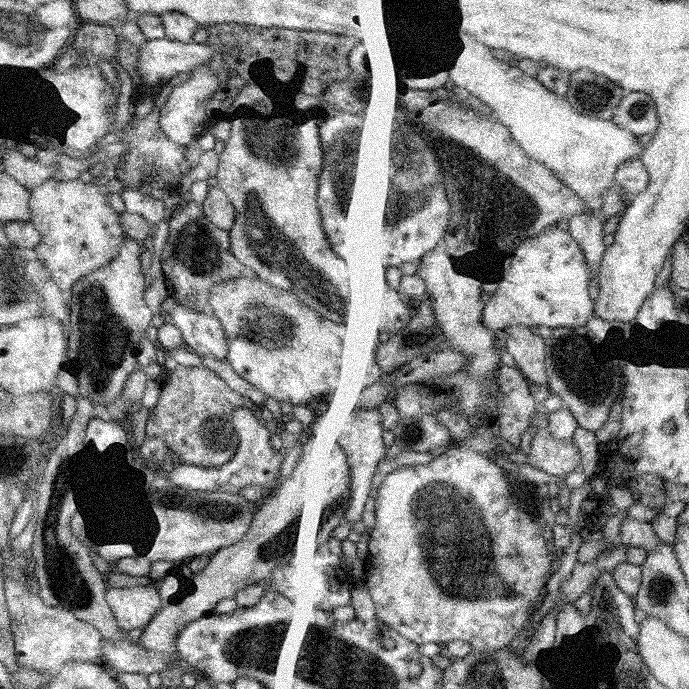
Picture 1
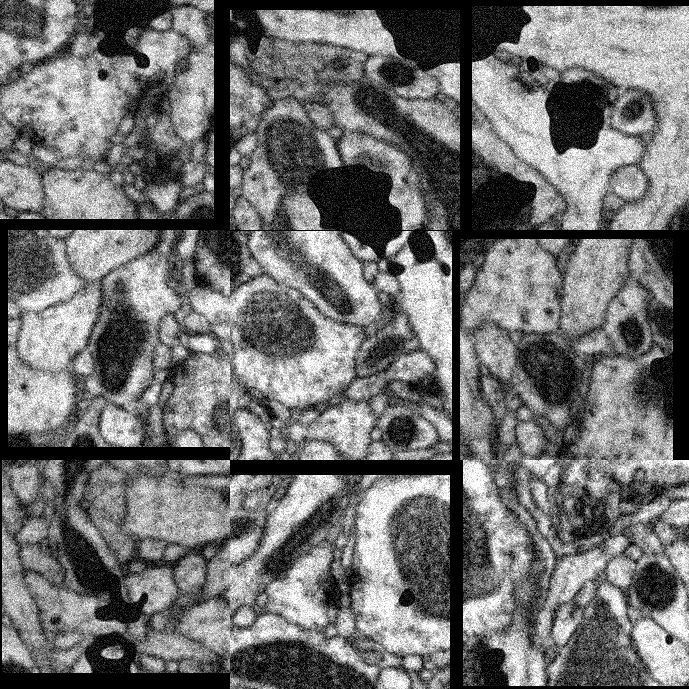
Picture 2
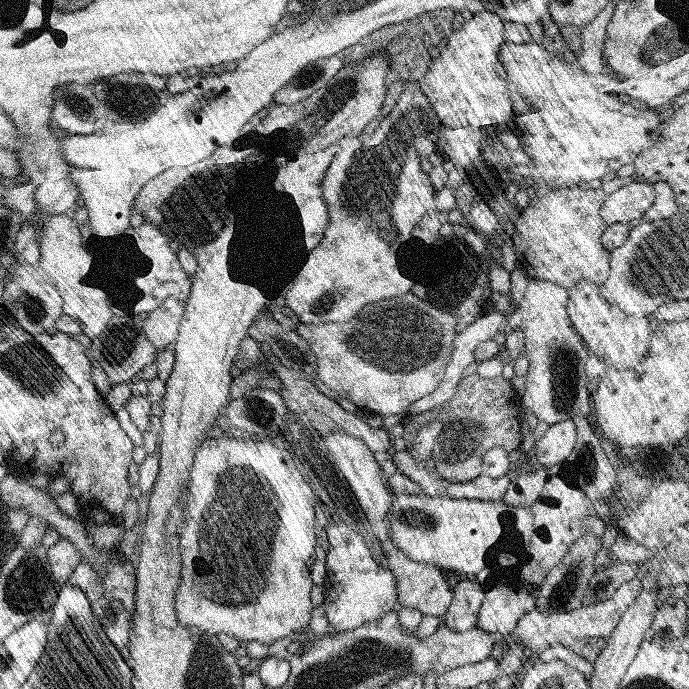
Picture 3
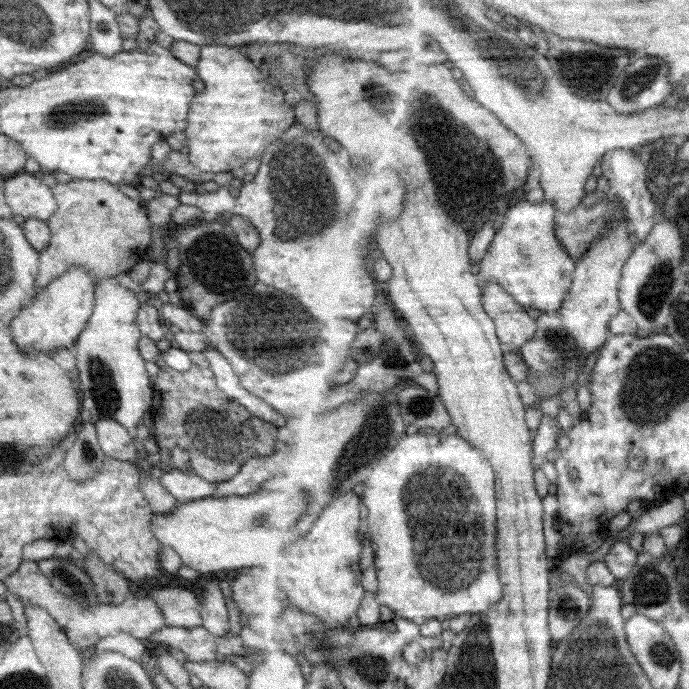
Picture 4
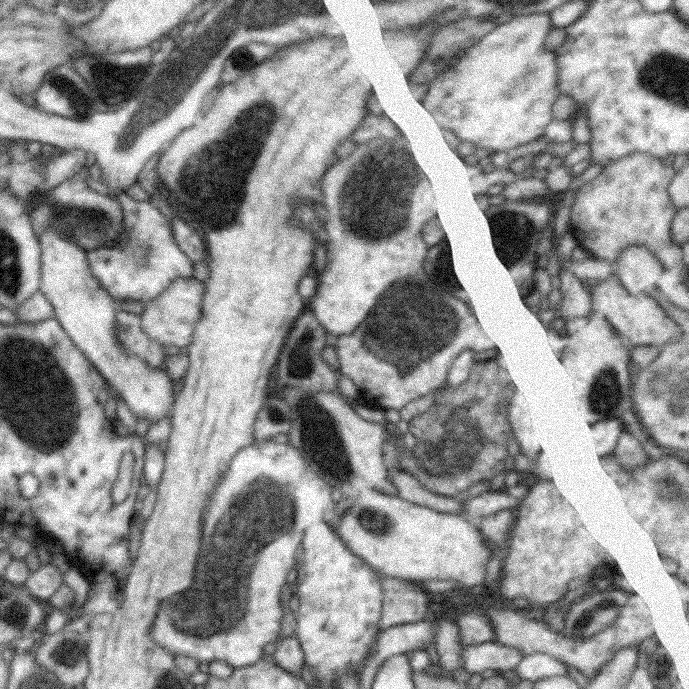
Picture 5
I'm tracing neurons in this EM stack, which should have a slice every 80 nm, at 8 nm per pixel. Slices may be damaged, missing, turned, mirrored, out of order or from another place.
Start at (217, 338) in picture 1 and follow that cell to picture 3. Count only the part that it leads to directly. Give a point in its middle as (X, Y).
(483, 329)

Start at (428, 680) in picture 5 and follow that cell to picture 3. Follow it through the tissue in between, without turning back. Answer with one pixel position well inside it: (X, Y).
(470, 677)

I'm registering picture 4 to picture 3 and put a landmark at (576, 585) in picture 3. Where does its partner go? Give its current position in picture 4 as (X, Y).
(94, 579)

